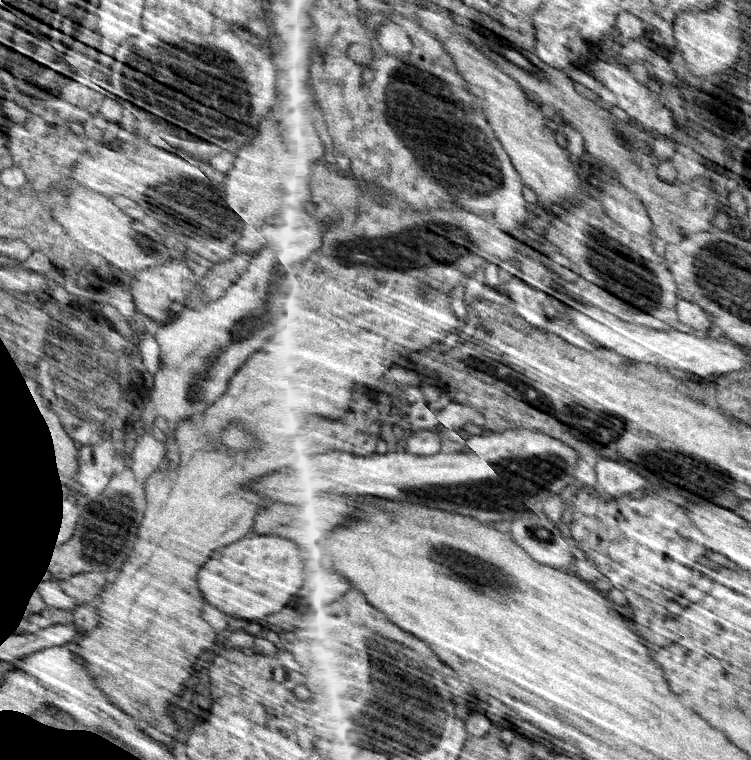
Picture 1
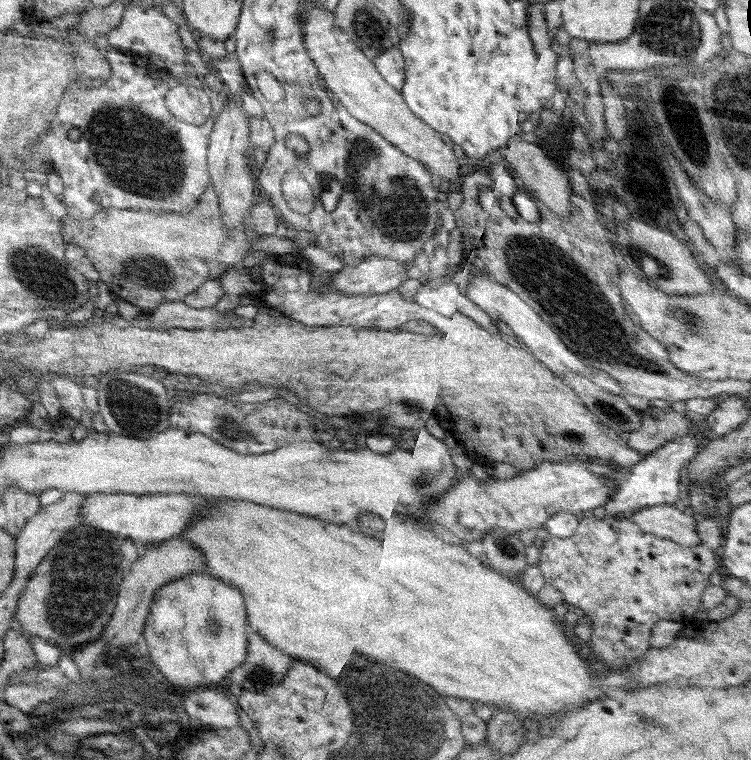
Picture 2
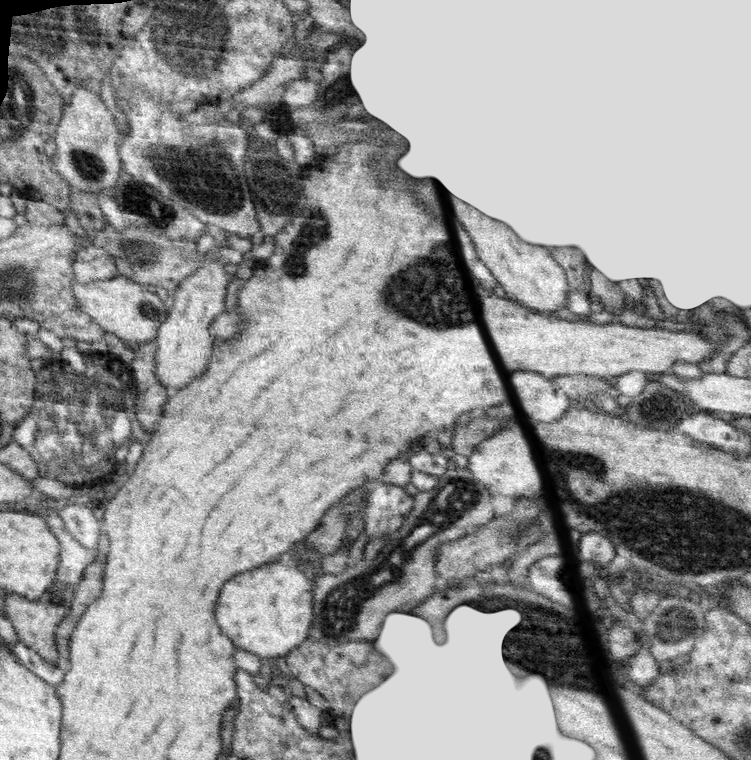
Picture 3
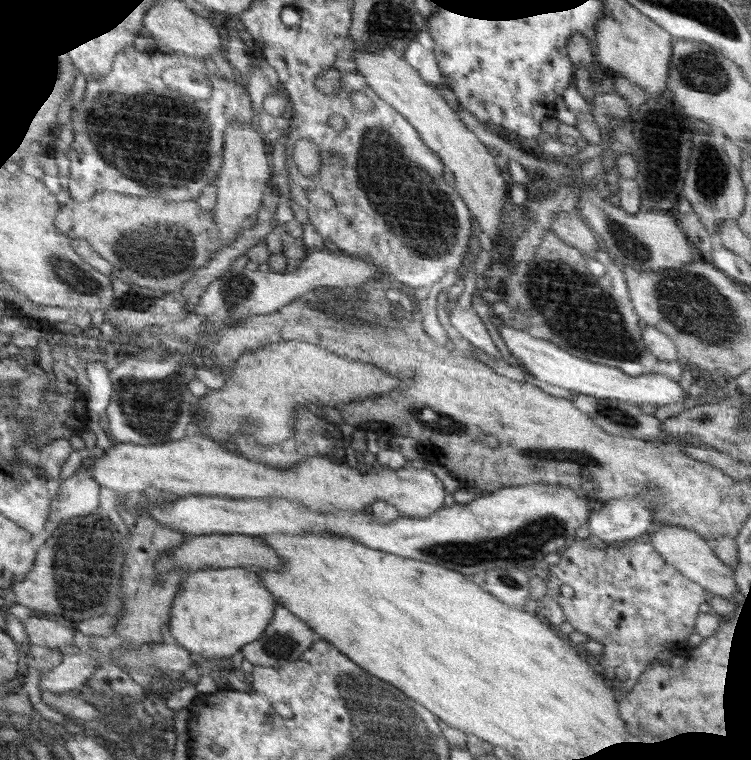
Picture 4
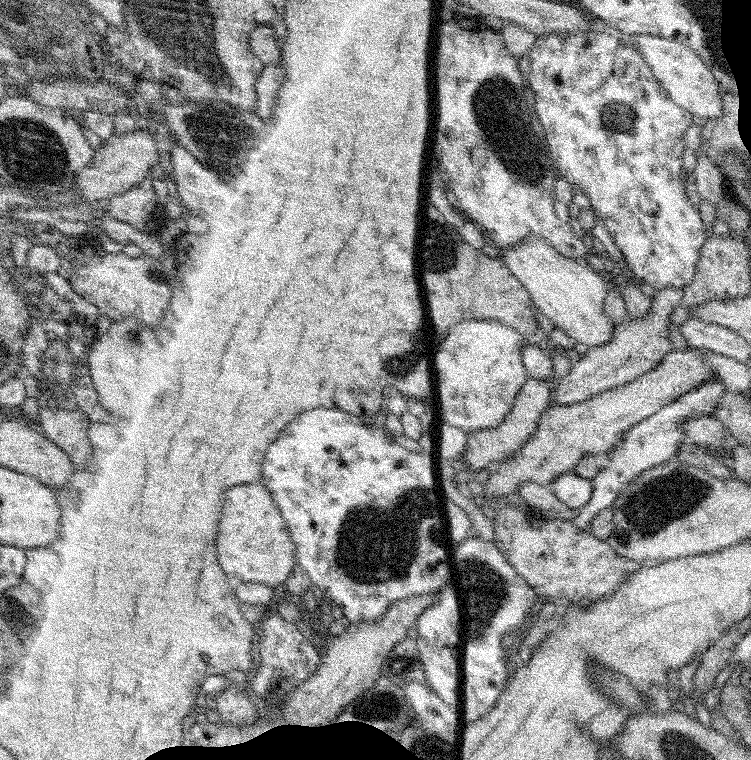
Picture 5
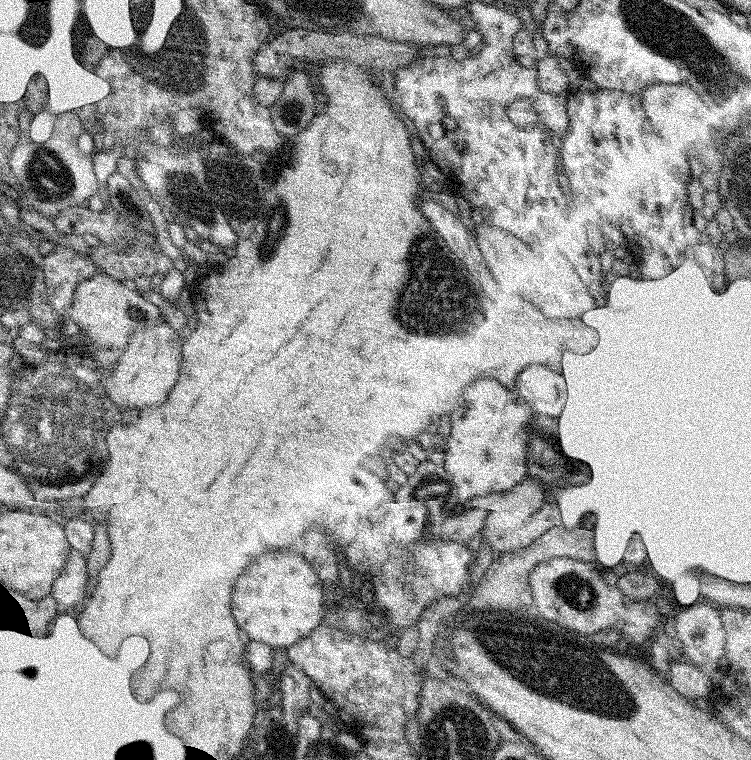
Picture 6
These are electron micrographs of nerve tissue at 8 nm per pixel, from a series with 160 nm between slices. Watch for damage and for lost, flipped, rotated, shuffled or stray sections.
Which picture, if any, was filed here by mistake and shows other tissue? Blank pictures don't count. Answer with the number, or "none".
none

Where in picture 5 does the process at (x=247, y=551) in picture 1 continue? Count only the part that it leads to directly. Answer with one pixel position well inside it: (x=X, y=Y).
(x=254, y=545)

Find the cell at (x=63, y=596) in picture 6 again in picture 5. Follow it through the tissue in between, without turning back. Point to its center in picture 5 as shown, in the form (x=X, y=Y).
(x=44, y=566)

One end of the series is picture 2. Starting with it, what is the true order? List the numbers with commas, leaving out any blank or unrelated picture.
2, 4, 1, 3, 6, 5

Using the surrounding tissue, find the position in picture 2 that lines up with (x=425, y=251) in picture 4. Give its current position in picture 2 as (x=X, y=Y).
(x=410, y=251)

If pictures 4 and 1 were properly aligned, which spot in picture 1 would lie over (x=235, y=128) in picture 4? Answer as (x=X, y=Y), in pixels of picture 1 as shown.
(x=260, y=76)

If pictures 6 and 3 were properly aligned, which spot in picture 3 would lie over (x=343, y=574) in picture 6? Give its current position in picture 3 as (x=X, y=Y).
(x=342, y=577)

